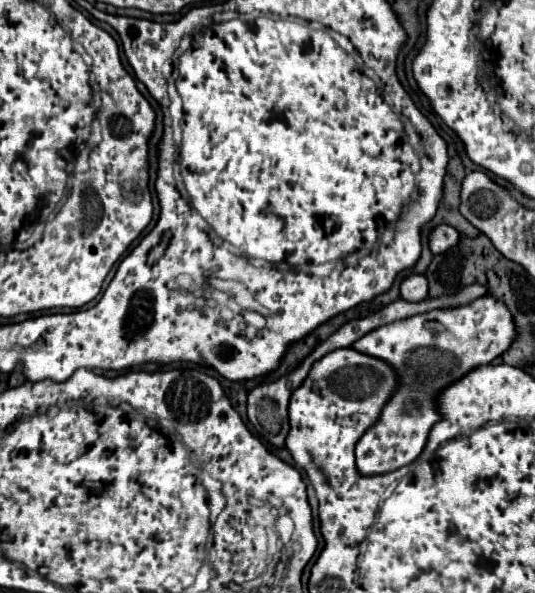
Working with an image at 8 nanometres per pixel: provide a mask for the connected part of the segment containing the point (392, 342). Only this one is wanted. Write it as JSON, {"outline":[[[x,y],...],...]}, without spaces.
{"outline":[[[487,295],[459,309],[429,311],[417,317],[401,319],[361,337],[353,349],[391,363],[399,373],[401,385],[397,395],[393,395],[385,405],[377,425],[373,425],[357,443],[355,455],[359,473],[365,477],[383,475],[415,461],[425,447],[429,429],[435,421],[439,421],[435,395],[455,379],[463,377],[465,371],[491,363],[511,345],[511,339],[515,339],[511,313]]]}

